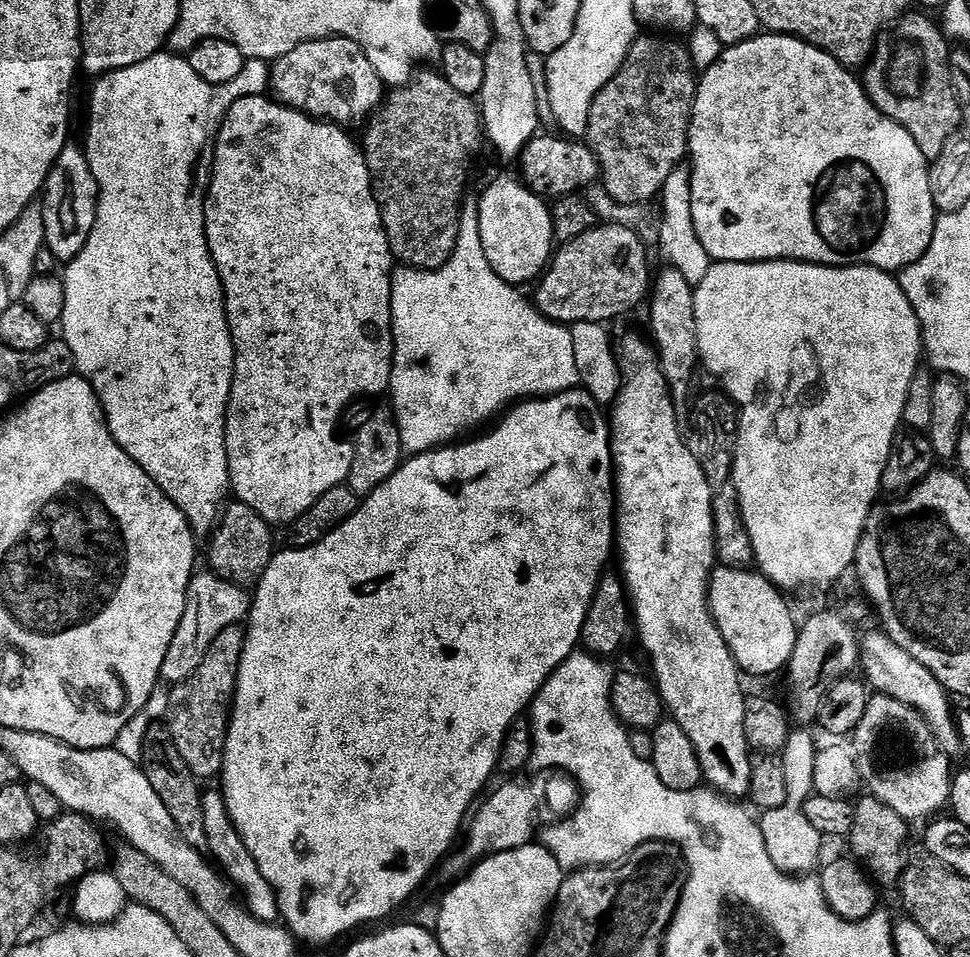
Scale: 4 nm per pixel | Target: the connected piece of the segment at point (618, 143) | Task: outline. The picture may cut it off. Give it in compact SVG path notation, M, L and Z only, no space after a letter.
M640 34L632 41L623 66L602 86L588 111L588 149L598 158L602 187L623 204L647 204L655 201L666 186L666 178L689 155L688 131L692 125L692 107L696 101L698 69L688 53L687 43L664 34Z

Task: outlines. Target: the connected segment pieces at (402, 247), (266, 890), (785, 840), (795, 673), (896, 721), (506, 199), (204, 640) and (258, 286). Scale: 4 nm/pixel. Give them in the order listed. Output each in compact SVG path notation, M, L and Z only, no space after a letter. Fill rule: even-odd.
M423 72L408 84L393 87L385 95L383 105L371 113L367 121L362 147L368 152L372 165L393 248L409 268L433 272L446 266L456 249L460 237L460 214L466 203L464 191L468 188L468 171L475 166L480 147L485 147L486 129L479 103L473 97L458 94L442 74L431 76Z
M205 791L203 793L202 815L202 822L206 825L207 851L212 852L211 859L214 861L215 867L223 873L227 883L237 893L240 891L244 895L242 904L248 909L251 916L258 918L263 924L277 923L280 920L278 898L274 894L270 882L262 876L262 870L258 870L258 862L254 862L254 854L250 854L250 850L246 850L246 842L242 842L242 834L238 834L238 830L230 818L230 810L224 801L223 791Z
M792 730L782 749L786 770L786 802L780 807L767 809L759 819L766 852L774 866L784 875L807 875L818 862L824 837L806 818L804 803L814 795L814 764L818 744L815 739L802 740L802 730Z
M816 612L808 621L799 625L794 654L788 659L788 696L792 699L790 712L793 717L819 717L824 695L834 686L834 682L845 679L857 671L860 663L861 637L856 636L856 628L848 621L844 612Z
M873 695L854 733L859 779L878 802L890 806L902 820L927 821L949 807L954 767L949 753L934 738L932 727L906 702ZM936 812L936 813L935 813ZM928 816L928 817L927 817Z
M512 176L498 177L485 190L484 197L479 197L480 233L482 250L486 250L492 269L507 284L524 286L527 280L535 281L547 269L554 255L552 209L545 197L534 194L523 180Z
M211 570L197 571L192 577L186 594L186 610L182 614L182 622L178 622L178 630L174 630L174 642L170 642L170 650L166 650L166 658L162 658L160 680L165 685L181 684L198 666L202 666L202 658L206 658L206 650L226 626L243 625L252 611L249 593L241 585L223 580Z
M247 96L238 98L234 106L226 114L222 122L220 132L216 136L216 149L212 155L212 180L208 183L208 195L204 201L204 225L206 226L206 238L208 239L208 249L212 255L212 260L216 263L216 269L220 275L220 281L224 287L224 305L228 315L228 325L232 331L232 341L236 351L236 369L234 370L234 382L232 383L232 393L228 403L228 413L226 414L226 458L228 459L228 469L230 470L231 491L235 499L241 504L250 506L261 516L267 524L273 526L287 526L294 523L322 494L330 490L341 487L347 481L350 474L350 466L354 458L354 447L351 443L343 444L336 437L336 423L340 420L340 415L344 412L344 407L351 402L355 396L376 396L379 392L387 393L392 382L392 354L394 345L392 342L392 287L388 285L388 248L384 248L384 232L380 232L380 216L376 216L376 204L372 204L372 192L368 192L368 172L364 172L364 160L356 156L356 151L361 145L357 141L352 141L347 136L345 129L341 125L331 123L327 120L316 120L313 116L307 116L304 112L299 112L293 108L287 108L285 104L277 104L275 99L263 96Z

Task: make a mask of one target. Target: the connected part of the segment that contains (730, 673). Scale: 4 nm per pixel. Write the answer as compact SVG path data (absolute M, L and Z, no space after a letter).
M628 336L619 341L622 379L616 403L610 408L616 498L615 543L618 545L618 560L620 556L620 564L624 567L622 579L634 613L635 631L640 631L640 640L656 671L654 683L671 719L682 726L682 730L686 730L686 738L694 742L707 787L721 796L744 798L748 796L754 763L744 723L746 693L740 685L742 673L736 664L736 653L730 650L728 640L722 638L722 630L718 630L712 611L708 609L708 581L712 579L712 569L718 564L713 491L701 457L696 457L697 453L688 446L685 433L680 433L682 422L676 417L676 404L660 369L660 357L655 347L645 340L640 336Z

